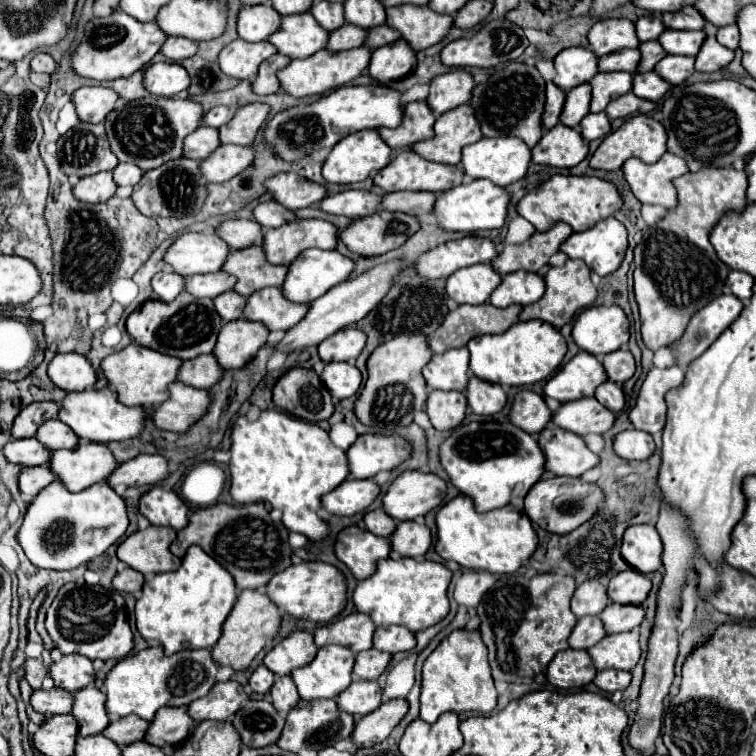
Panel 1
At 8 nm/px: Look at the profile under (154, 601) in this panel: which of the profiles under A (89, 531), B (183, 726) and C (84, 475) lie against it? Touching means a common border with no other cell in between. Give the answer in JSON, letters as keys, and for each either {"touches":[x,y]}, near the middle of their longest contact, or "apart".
{"A":"apart","B":"apart","C":"apart"}

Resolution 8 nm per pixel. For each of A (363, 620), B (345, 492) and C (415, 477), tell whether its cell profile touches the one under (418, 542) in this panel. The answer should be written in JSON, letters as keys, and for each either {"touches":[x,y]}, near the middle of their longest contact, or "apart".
{"A":"apart","B":"apart","C":{"touches":[408,520]}}

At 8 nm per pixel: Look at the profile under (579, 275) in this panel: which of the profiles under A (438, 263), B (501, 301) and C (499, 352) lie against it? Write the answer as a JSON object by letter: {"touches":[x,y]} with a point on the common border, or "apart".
{"A":"apart","B":{"touches":[542,294]},"C":{"touches":[542,321]}}

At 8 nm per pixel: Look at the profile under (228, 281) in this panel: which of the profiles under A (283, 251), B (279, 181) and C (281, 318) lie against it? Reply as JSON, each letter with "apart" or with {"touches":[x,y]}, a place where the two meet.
{"A":"apart","B":"apart","C":"apart"}

